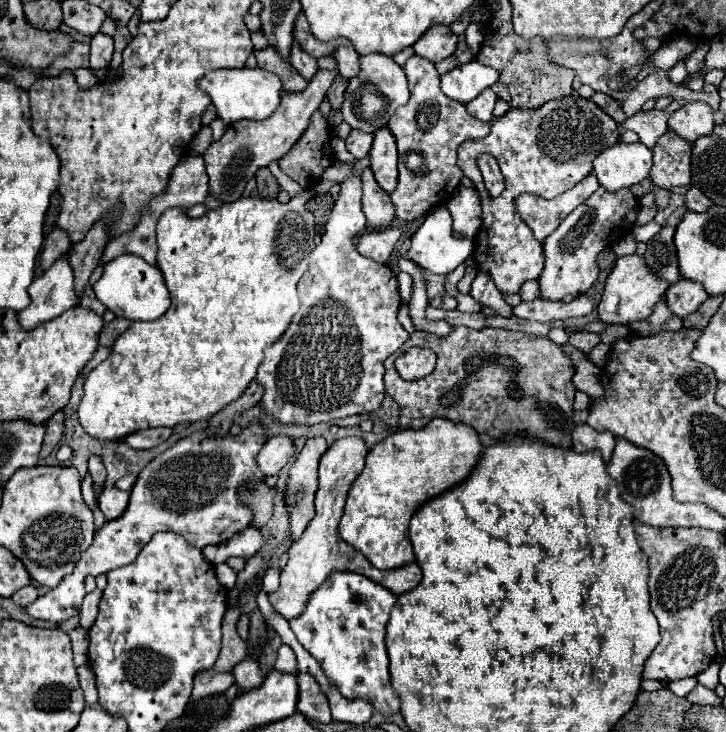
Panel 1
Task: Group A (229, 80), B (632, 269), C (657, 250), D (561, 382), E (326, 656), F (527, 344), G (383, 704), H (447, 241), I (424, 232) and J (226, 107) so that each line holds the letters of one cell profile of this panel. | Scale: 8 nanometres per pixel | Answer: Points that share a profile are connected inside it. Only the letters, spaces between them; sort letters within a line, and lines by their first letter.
A J
B
C
D F
E G
H I

